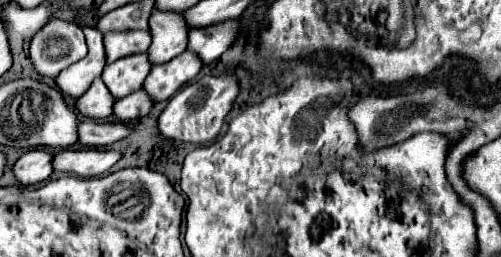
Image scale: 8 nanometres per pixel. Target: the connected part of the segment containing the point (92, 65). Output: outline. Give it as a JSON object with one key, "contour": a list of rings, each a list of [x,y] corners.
{"contour":[[[85,26],[83,28],[85,40],[87,40],[87,56],[79,62],[75,62],[73,66],[65,68],[63,74],[59,74],[53,82],[55,86],[71,98],[79,98],[87,86],[93,82],[93,78],[101,76],[105,62],[103,62],[103,34],[99,34],[99,30]]]}

